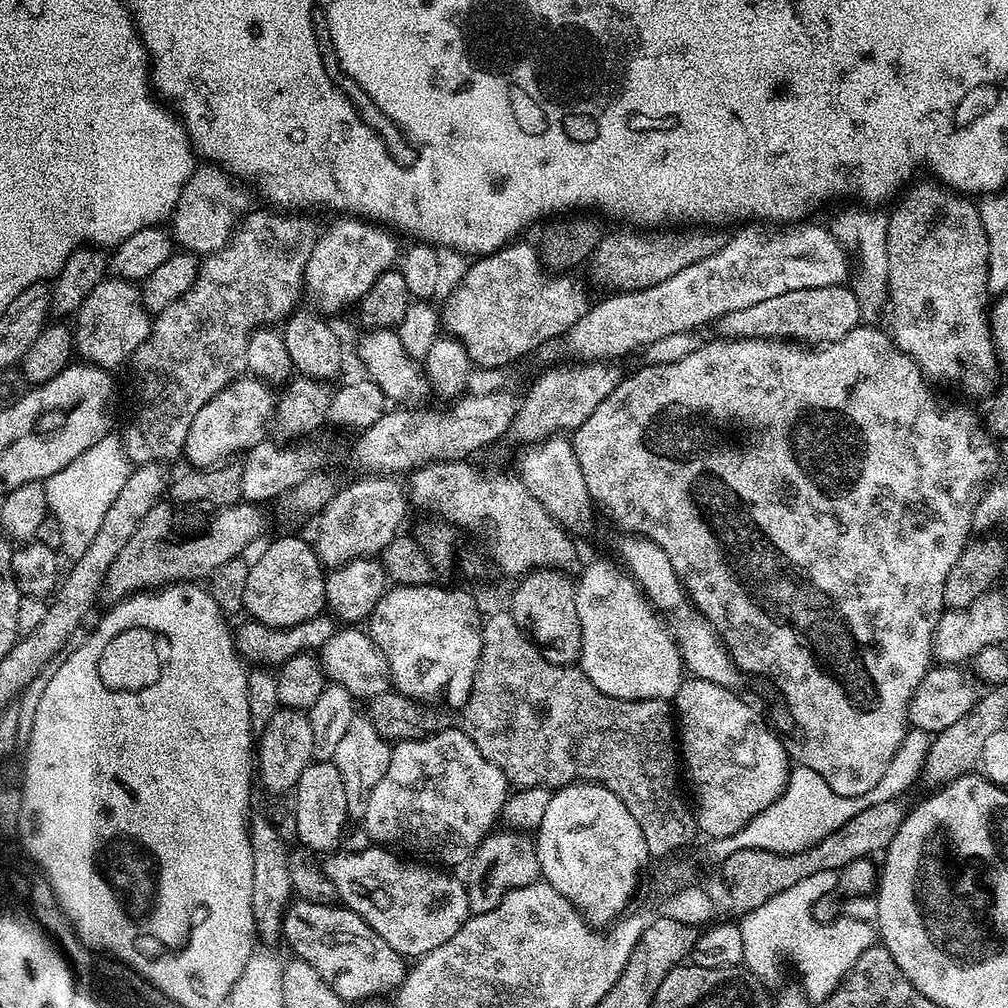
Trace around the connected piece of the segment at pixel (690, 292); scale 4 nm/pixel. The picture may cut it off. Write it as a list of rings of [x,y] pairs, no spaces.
[[[796,222],[791,226],[785,227],[783,230],[772,230],[776,232],[759,232],[759,227],[744,226],[736,237],[729,239],[722,246],[722,250],[718,250],[718,254],[710,254],[710,258],[702,258],[702,262],[686,266],[686,270],[678,270],[678,274],[674,274],[670,278],[666,278],[666,282],[658,282],[658,286],[650,286],[646,290],[638,290],[637,292],[617,292],[615,294],[605,295],[604,300],[600,300],[596,305],[589,307],[583,314],[582,318],[578,318],[578,322],[574,322],[574,326],[566,333],[568,339],[568,352],[580,362],[612,362],[615,356],[624,356],[627,352],[642,350],[650,342],[658,342],[658,338],[666,338],[666,334],[678,334],[679,332],[692,332],[700,330],[703,324],[719,321],[720,317],[733,312],[734,310],[746,310],[746,306],[755,306],[758,302],[766,302],[766,298],[778,298],[778,294],[790,294],[790,290],[810,290],[811,288],[821,288],[822,286],[834,286],[835,284],[843,285],[846,277],[849,275],[850,266],[846,261],[846,253],[840,246],[840,241],[832,235],[827,227],[824,228],[820,224],[812,224],[813,222]]]

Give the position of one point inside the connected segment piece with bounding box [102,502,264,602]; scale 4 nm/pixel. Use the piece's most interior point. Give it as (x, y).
(151, 560)

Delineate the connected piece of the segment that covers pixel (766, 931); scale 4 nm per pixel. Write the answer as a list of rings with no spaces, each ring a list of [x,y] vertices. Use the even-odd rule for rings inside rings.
[[[803,880],[774,894],[754,911],[743,913],[738,925],[747,971],[761,978],[769,978],[775,974],[780,956],[785,956],[800,975],[799,987],[803,995],[819,1002],[844,981],[844,976],[852,969],[854,962],[862,958],[864,951],[877,943],[878,932],[869,921],[868,925],[866,921],[855,920],[852,916],[840,916],[829,924],[815,920],[812,917],[812,903],[816,896],[812,893],[812,886],[812,880]]]

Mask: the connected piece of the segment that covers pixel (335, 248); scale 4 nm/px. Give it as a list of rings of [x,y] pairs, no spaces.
[[[340,218],[337,224],[332,224],[328,229],[321,231],[316,238],[316,245],[306,262],[304,271],[303,291],[310,299],[316,300],[321,308],[321,313],[340,312],[347,304],[359,305],[360,299],[374,286],[374,282],[386,271],[389,271],[397,263],[396,240],[397,237],[391,231],[377,226],[367,220],[359,218]]]

